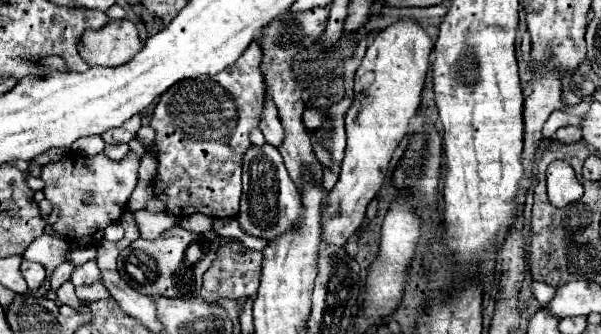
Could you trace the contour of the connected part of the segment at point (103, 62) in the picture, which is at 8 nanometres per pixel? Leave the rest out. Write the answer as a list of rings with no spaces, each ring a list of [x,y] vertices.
[[[111,20],[101,30],[87,30],[81,36],[77,50],[89,66],[121,66],[127,64],[141,46],[133,22]]]

